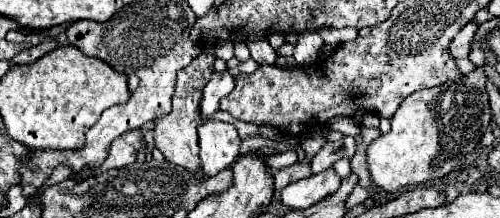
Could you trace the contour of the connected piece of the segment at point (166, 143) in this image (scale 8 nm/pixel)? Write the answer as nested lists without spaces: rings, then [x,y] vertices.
[[[206,47],[202,51],[202,55],[198,55],[198,59],[194,59],[188,67],[184,67],[178,73],[178,83],[176,83],[176,91],[172,97],[172,113],[154,121],[154,139],[156,139],[156,147],[162,151],[164,159],[170,161],[176,167],[182,167],[186,171],[190,171],[192,175],[196,175],[196,179],[200,179],[202,173],[202,165],[198,159],[198,125],[202,123],[202,115],[200,115],[200,99],[202,99],[202,89],[204,85],[210,81],[210,75],[214,73],[214,47]]]

